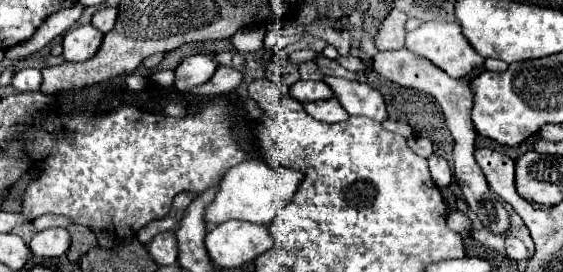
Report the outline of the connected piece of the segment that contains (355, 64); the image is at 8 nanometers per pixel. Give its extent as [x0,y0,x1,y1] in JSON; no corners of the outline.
[337,56,367,72]

